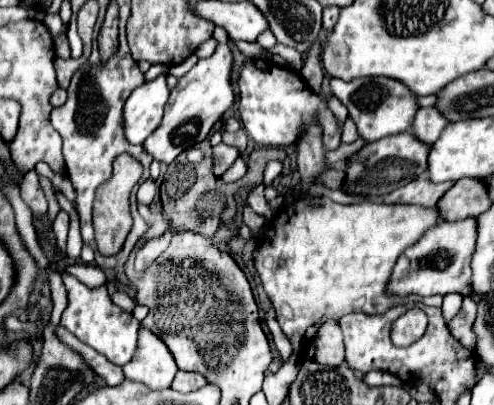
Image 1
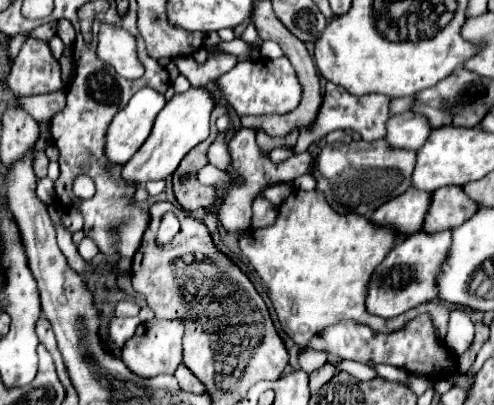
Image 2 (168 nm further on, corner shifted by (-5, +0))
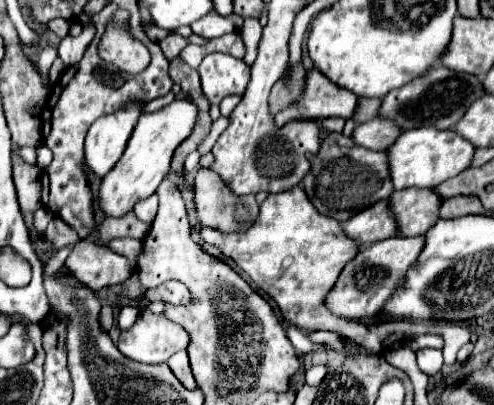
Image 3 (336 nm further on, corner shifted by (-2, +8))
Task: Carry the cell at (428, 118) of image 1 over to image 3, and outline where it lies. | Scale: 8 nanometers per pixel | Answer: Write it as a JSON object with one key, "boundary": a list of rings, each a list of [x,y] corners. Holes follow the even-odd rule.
{"boundary":[[[375,116],[373,120],[359,124],[355,132],[351,134],[355,144],[371,148],[371,150],[387,150],[391,144],[395,144],[397,136],[401,136],[401,126],[395,124],[389,118]]]}

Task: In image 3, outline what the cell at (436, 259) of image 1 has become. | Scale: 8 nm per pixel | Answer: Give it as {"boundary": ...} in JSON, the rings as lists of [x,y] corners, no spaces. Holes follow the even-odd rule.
{"boundary":[[[395,236],[389,240],[381,240],[371,248],[365,246],[357,254],[357,258],[343,268],[333,292],[329,292],[327,296],[327,306],[337,316],[353,320],[361,318],[373,320],[383,310],[383,306],[393,298],[397,286],[405,280],[407,270],[417,262],[423,248],[425,248],[425,236],[407,236],[407,238]]]}

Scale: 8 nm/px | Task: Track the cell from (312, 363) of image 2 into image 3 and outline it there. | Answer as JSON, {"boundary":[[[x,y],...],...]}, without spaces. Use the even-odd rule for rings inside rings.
{"boundary":[[[317,364],[305,372],[305,380],[307,384],[319,384],[325,378],[325,374],[327,374],[327,364]]]}

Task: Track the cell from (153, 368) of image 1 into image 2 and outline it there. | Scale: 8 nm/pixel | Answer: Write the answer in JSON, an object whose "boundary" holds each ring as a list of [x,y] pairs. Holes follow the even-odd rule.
{"boundary":[[[150,320],[136,328],[134,336],[122,348],[122,360],[126,366],[142,378],[154,378],[158,374],[174,374],[178,364],[182,364],[182,320]]]}

